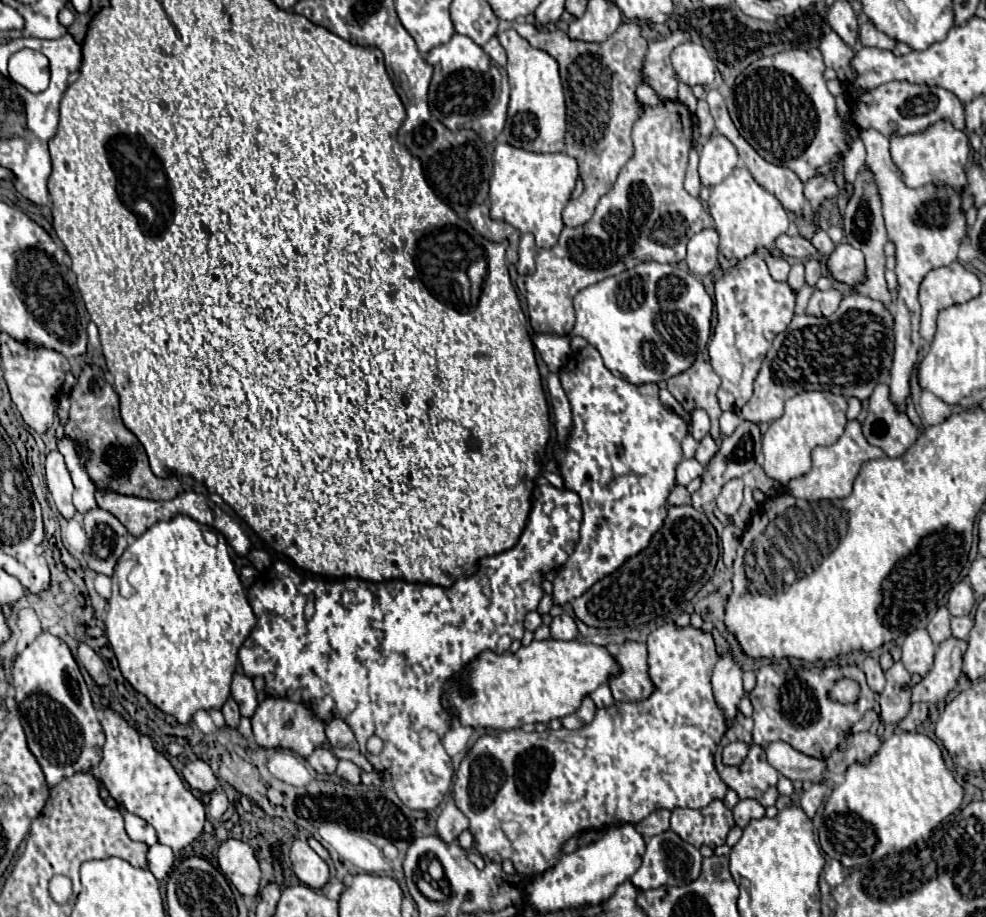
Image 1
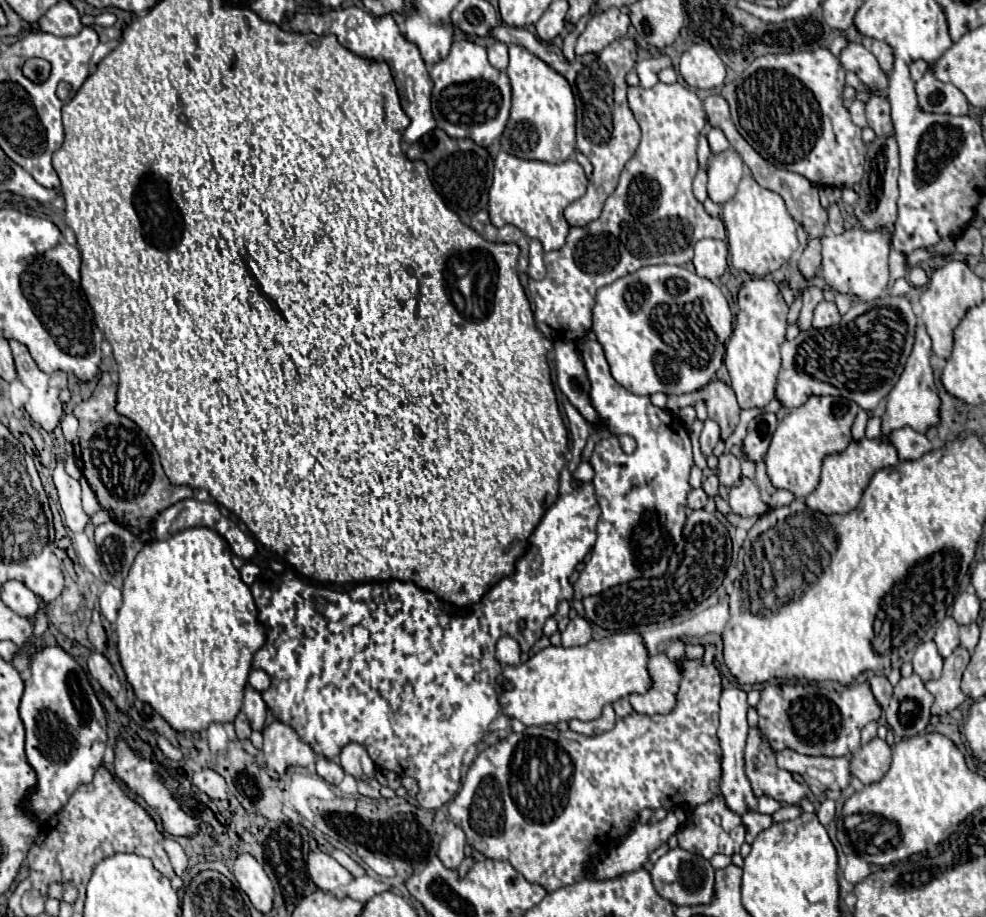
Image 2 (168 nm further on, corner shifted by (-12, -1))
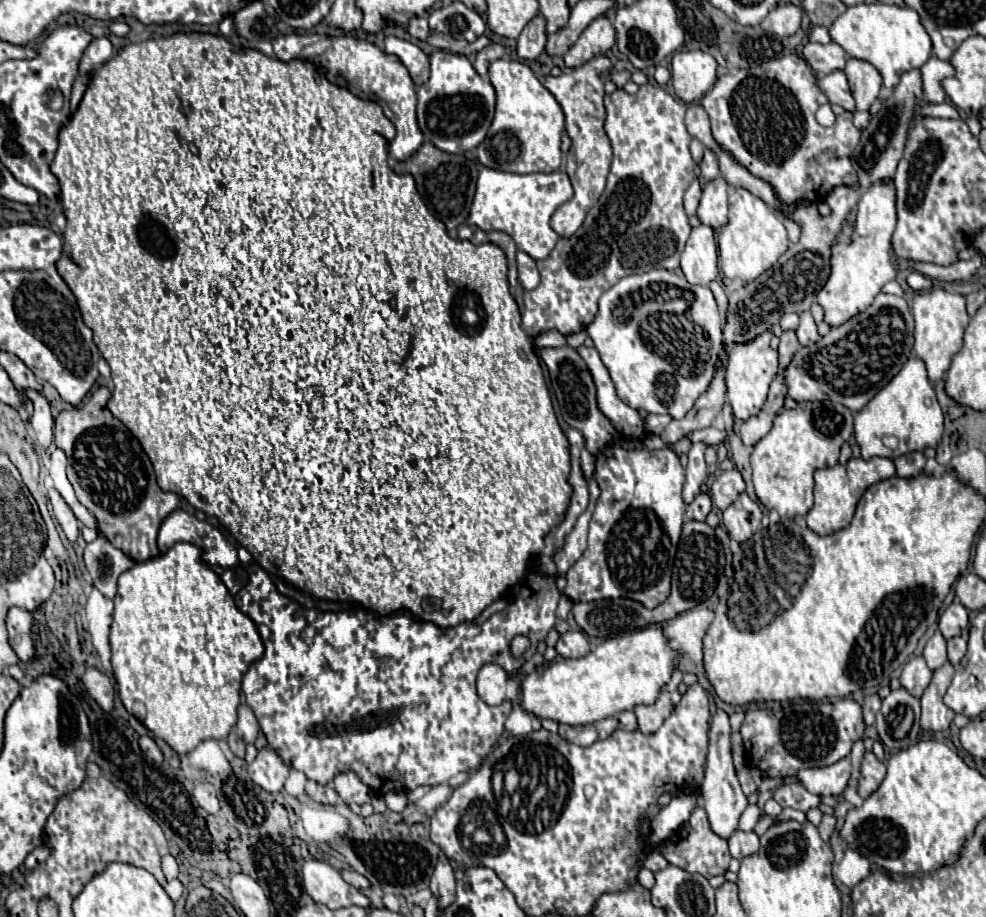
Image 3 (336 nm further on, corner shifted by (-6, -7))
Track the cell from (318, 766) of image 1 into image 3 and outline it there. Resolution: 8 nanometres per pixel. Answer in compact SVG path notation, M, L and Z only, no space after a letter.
M307 781L305 793L307 793L313 801L323 803L323 805L335 805L335 803L339 801L339 795L335 795L335 789L331 789L329 785L317 785L317 783Z

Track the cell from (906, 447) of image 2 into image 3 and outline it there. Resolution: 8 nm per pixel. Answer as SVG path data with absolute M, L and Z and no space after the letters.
M921 451L911 453L911 455L901 455L895 459L895 467L897 467L897 475L903 479L909 477L917 477L923 473L925 467L925 455Z

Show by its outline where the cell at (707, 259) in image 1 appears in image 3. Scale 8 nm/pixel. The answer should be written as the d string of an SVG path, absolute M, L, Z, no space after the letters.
M695 227L681 253L681 271L693 285L709 285L719 277L717 241L711 227Z

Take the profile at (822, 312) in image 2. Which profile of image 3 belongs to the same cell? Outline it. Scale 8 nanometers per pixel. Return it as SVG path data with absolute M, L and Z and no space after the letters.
M805 311L803 315L799 315L799 319L801 319L799 327L795 329L799 345L805 347L805 345L811 345L811 343L817 343L819 341L819 333L817 333L817 325L815 325L811 313Z

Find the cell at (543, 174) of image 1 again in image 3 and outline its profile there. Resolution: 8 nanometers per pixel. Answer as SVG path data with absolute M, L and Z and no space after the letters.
M485 167L477 179L477 191L467 223L477 225L481 231L503 231L513 237L519 251L525 251L533 259L545 259L559 239L557 233L549 227L549 219L559 205L571 199L571 195L573 187L565 171L517 175Z

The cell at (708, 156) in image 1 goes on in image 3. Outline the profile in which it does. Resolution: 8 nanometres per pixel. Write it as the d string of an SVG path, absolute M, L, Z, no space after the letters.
M717 177L703 187L697 217L703 225L713 227L715 233L727 223L727 183L723 177Z

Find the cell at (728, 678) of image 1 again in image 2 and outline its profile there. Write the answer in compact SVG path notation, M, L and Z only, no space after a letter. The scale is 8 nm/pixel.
M725 687L723 693L721 693L719 705L721 705L721 713L719 713L721 723L719 723L717 735L719 735L721 749L723 749L721 793L723 793L729 809L743 815L749 809L757 809L757 797L753 795L749 779L745 777L745 771L743 771L743 765L745 765L743 763L743 749L745 749L745 739L747 739L747 731L749 731L749 725L747 725L747 709L749 709L747 693L743 689L739 689L739 687Z

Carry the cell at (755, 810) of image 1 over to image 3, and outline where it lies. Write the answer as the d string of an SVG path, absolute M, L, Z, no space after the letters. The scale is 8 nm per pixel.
M735 831L735 835L731 835L731 839L729 839L729 853L731 853L731 857L735 857L739 861L757 853L757 849L759 849L759 837L753 831L749 831L749 833Z

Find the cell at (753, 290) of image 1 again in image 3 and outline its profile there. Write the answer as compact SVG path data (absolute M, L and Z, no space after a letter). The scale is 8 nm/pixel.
M769 333L759 335L755 343L745 343L739 347L731 347L729 363L727 363L727 401L733 407L733 415L741 421L757 415L767 399L767 391L771 379L777 375L777 351L769 347Z

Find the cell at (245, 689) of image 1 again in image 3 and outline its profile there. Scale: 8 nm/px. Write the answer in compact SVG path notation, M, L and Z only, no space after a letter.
M247 705L239 707L239 715L237 715L237 725L235 725L237 735L245 741L245 743L253 743L259 735L259 723L253 715L253 711Z

